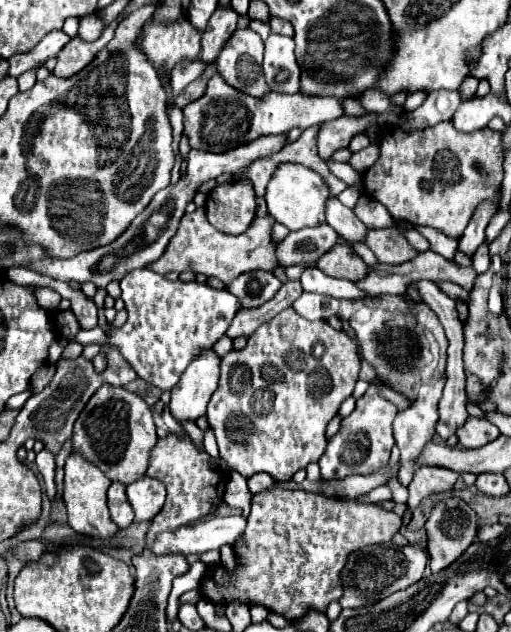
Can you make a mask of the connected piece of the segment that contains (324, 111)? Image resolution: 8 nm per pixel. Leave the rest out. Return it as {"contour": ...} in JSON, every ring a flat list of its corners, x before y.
{"contour":[[218,73,208,81,206,93,188,103,184,109,184,135,190,141,192,149,202,149,210,153,230,151,230,147,240,147,250,139,260,135,278,135,288,133,294,127,308,129,312,125,338,119,344,115,342,99,310,99,308,95,278,95,274,91,266,93,262,99,246,95,232,85,228,85]]}

